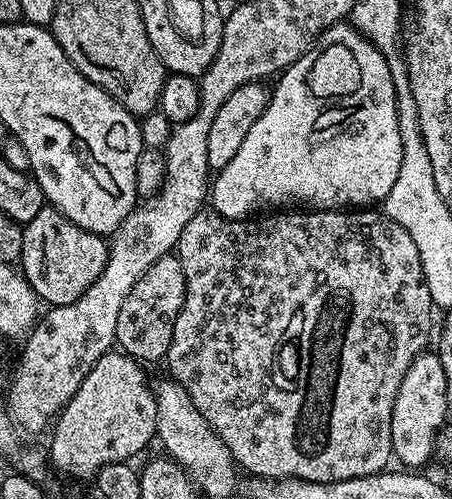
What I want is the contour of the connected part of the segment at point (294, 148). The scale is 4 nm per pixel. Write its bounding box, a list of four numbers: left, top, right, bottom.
[209,22,403,219]

